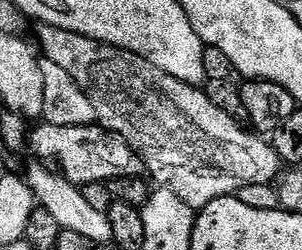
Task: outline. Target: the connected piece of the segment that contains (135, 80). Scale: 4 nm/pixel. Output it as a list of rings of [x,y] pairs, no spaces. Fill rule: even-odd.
[[[42,24],[37,28],[37,45],[41,53],[52,60],[52,64],[60,64],[60,68],[64,68],[64,72],[68,72],[68,76],[80,84],[88,100],[92,100],[102,127],[120,135],[133,150],[137,150],[142,157],[145,173],[155,183],[158,181],[159,187],[171,190],[190,207],[207,206],[217,198],[237,195],[238,190],[248,184],[273,183],[279,177],[280,159],[273,145],[265,137],[251,132],[228,116],[228,112],[218,110],[205,89],[188,86],[176,80],[176,76],[160,72],[156,64],[148,64],[144,56],[136,56],[124,48],[109,46],[56,26]]]

